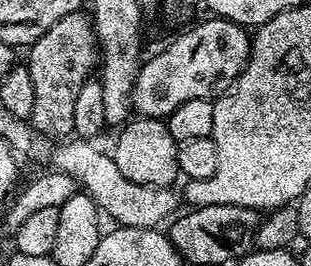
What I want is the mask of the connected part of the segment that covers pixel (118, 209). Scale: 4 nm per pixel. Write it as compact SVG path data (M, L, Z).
M64 139L53 144L56 146L52 149L51 168L58 173L70 174L77 186L88 192L107 216L109 213L116 220L113 222L117 226L155 229L163 226L177 212L178 193L175 188L159 189L142 183L130 183L126 175L118 171L114 159L105 150L103 153L98 146L92 144L96 143L88 139Z

